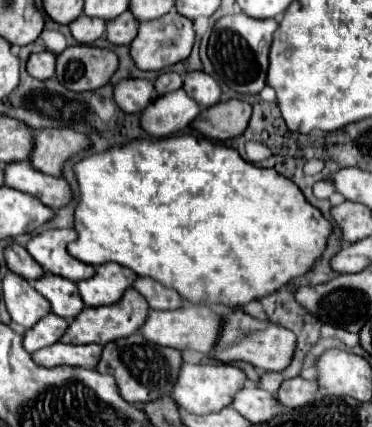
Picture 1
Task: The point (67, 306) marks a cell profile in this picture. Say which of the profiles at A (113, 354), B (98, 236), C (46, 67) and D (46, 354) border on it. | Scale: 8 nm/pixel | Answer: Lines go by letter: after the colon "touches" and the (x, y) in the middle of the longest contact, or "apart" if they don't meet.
A: apart
B: apart
C: apart
D: apart

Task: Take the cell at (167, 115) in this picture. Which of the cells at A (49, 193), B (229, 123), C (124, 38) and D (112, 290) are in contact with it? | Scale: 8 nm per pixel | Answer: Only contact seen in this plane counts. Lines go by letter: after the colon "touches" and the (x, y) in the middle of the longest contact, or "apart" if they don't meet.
A: apart
B: touches (194, 118)
C: apart
D: apart

